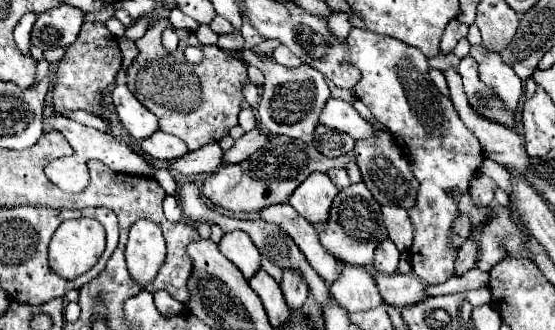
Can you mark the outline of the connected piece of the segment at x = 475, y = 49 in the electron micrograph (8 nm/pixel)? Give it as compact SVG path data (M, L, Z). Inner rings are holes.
M472 45L470 55L480 63L482 81L500 97L500 101L506 105L506 111L514 113L522 97L520 77L498 57L498 53L484 53L480 45Z

